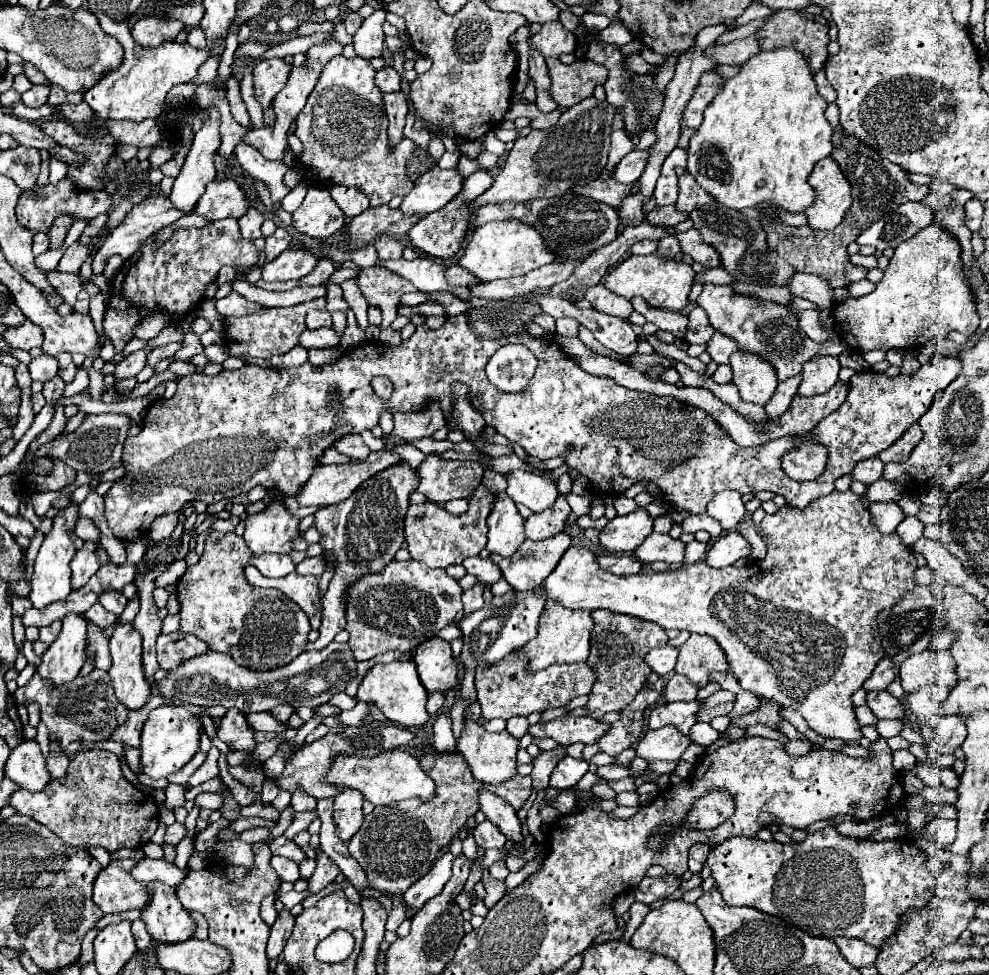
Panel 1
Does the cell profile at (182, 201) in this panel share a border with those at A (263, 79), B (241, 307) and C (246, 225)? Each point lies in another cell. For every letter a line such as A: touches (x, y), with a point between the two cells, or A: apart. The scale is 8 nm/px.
A: apart
B: apart
C: apart

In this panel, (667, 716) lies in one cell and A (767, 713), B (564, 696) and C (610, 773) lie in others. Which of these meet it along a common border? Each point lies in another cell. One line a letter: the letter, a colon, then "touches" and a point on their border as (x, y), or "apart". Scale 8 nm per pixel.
A: apart
B: apart
C: apart

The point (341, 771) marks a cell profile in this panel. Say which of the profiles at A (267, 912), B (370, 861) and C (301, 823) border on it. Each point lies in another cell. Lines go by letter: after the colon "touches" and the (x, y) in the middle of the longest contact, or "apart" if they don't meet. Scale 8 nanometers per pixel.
A: apart
B: touches (415, 797)
C: apart

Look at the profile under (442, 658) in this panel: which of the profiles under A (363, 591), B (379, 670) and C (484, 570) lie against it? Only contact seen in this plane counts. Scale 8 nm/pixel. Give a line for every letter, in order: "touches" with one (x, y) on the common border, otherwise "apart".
A: touches (424, 642)
B: touches (419, 677)
C: apart

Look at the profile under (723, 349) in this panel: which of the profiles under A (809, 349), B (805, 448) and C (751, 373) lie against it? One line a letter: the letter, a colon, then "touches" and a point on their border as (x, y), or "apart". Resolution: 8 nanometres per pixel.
A: touches (729, 336)
B: apart
C: touches (731, 354)

